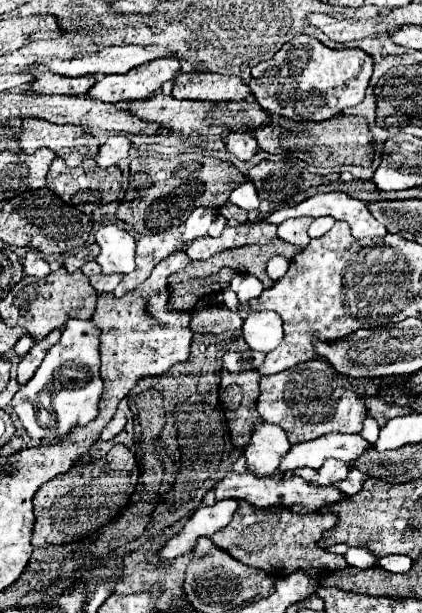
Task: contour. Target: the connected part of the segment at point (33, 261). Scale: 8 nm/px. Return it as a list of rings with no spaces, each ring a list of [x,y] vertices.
[[[28,251],[26,257],[24,257],[24,261],[22,261],[22,265],[24,265],[24,273],[26,275],[34,275],[34,277],[44,279],[50,273],[48,263],[36,251]]]

